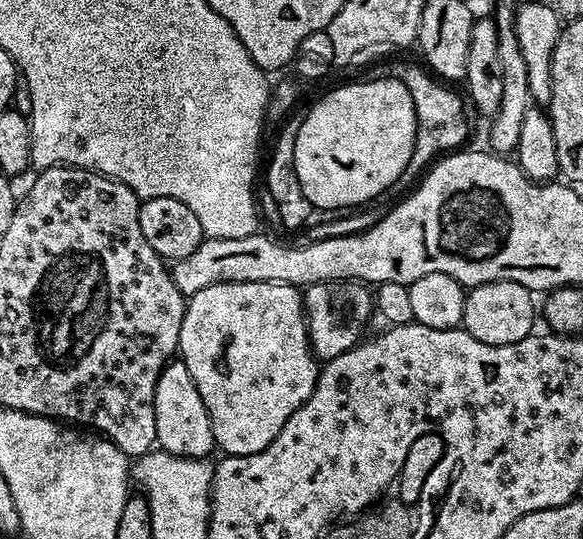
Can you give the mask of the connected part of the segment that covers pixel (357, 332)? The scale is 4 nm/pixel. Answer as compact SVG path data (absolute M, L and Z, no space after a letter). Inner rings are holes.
M324 282L304 287L305 325L309 327L309 347L322 363L347 352L362 341L361 333L374 313L374 295L364 282Z

